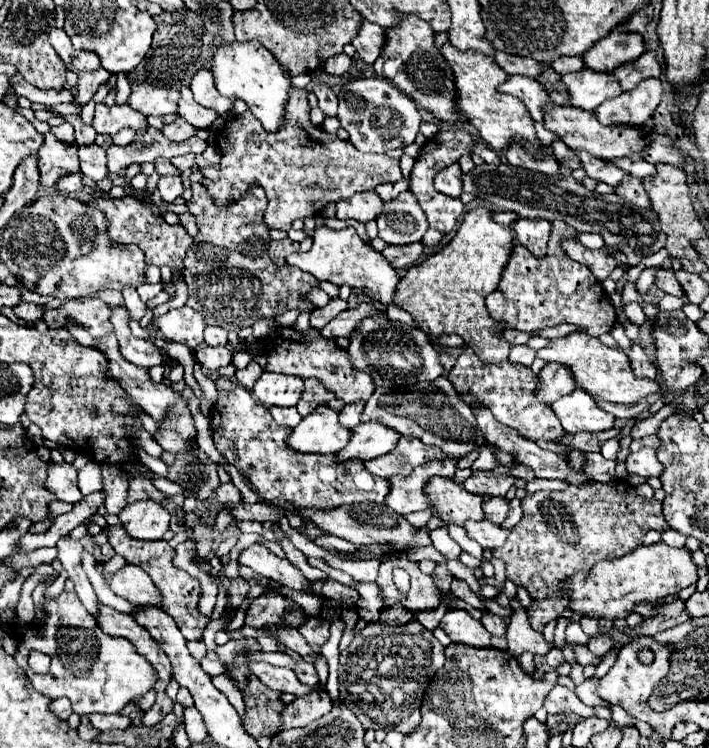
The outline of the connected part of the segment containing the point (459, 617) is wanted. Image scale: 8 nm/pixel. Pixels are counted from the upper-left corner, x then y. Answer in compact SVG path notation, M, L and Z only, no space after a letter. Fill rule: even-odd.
M463 609L447 611L441 621L441 629L451 637L451 641L473 647L491 647L489 631Z

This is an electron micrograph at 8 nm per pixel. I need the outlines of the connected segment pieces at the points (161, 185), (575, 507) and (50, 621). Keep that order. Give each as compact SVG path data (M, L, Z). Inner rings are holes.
M161 177L157 183L157 189L165 203L173 203L185 191L181 177Z
M623 479L611 483L589 481L587 485L579 485L579 487L569 485L565 491L537 491L521 499L521 509L523 509L523 519L513 527L507 543L503 547L493 549L491 553L495 559L501 559L505 563L507 579L513 581L515 585L519 579L521 585L531 587L541 577L541 581L551 593L559 589L559 581L563 581L563 577L575 575L577 571L587 571L603 559L617 559L635 551L641 545L641 537L647 531L669 529L663 515L663 503L657 499L641 497Z
M63 591L57 599L45 599L45 611L49 615L45 625L33 623L27 629L19 629L19 645L15 653L19 667L23 667L35 691L51 699L67 697L75 713L89 715L89 713L119 713L135 697L141 697L149 689L153 689L157 677L155 677L155 669L151 669L151 663L141 653L137 653L137 649L129 641L123 641L121 637L107 637L107 633L103 633L95 623L93 615L81 605L75 591ZM31 651L41 651L51 657L49 673L37 675L31 669L27 669L27 657Z

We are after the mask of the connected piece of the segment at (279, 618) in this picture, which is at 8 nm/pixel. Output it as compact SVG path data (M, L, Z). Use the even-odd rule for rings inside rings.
M265 591L257 599L253 599L245 615L245 625L251 627L265 627L265 625L301 627L305 621L307 615L301 607L295 607L290 599L273 591Z

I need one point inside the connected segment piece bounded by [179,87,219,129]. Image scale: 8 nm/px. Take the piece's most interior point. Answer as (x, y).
(190, 111)

